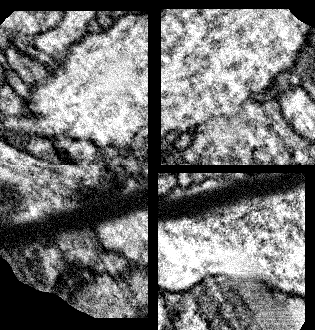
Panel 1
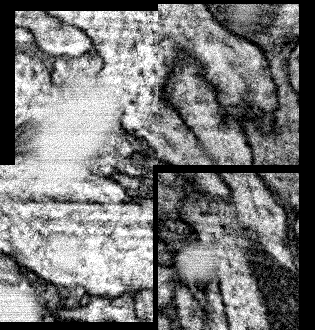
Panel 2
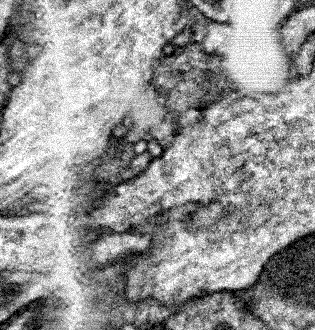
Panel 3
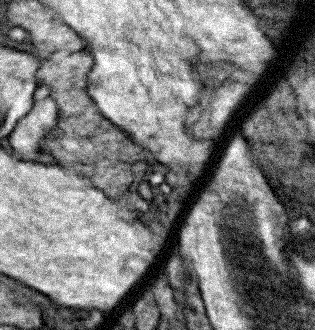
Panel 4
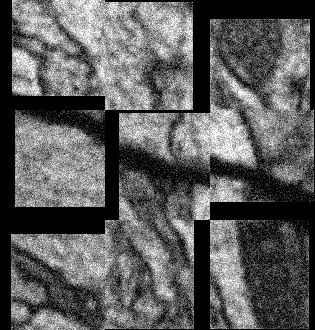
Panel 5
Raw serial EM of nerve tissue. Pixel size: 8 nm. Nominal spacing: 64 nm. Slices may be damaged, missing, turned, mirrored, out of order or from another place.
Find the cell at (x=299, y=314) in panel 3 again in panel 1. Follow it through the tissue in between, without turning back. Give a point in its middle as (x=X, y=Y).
(x=249, y=324)

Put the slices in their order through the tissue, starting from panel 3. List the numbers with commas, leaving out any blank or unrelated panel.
3, 1, 2, 4, 5

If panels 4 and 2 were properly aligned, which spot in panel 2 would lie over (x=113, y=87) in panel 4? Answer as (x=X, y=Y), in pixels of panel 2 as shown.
(x=116, y=80)

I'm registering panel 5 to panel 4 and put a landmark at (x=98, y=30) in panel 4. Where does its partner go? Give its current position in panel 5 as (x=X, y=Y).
(x=93, y=42)

